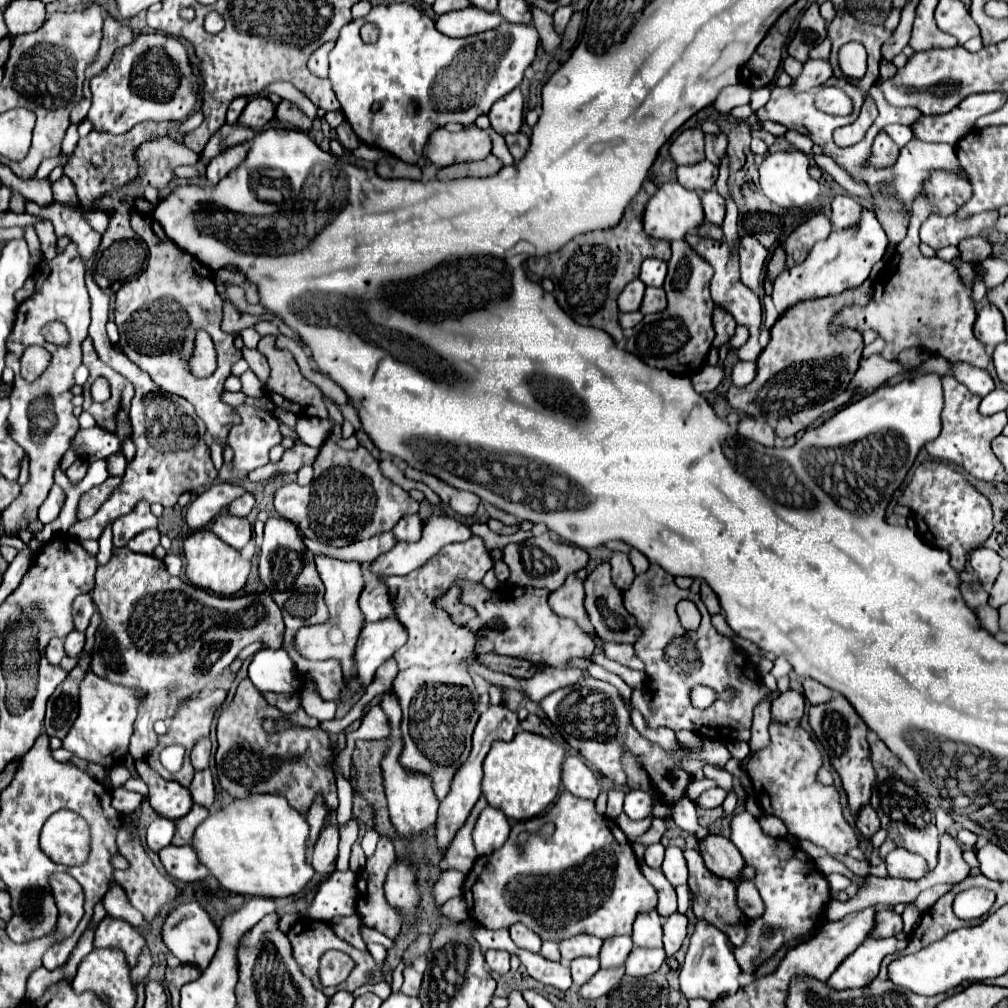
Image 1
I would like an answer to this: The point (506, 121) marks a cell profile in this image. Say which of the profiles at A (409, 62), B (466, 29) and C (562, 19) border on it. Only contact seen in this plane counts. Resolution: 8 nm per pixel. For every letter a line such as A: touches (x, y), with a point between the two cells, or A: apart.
A: touches (501, 97)
B: apart
C: apart

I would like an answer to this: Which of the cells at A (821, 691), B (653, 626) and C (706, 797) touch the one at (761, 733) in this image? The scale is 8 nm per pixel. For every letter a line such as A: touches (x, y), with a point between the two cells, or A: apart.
A: apart
B: touches (752, 718)
C: apart

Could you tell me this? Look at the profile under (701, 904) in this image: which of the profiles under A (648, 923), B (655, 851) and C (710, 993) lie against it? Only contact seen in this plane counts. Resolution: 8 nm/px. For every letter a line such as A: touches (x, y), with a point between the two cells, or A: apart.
A: apart
B: apart
C: touches (717, 927)

